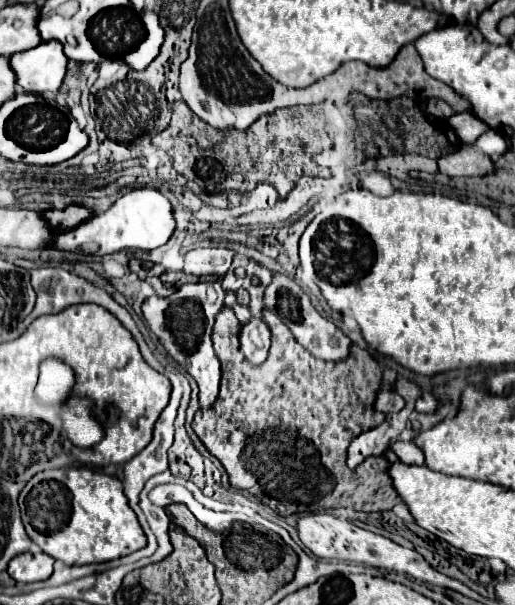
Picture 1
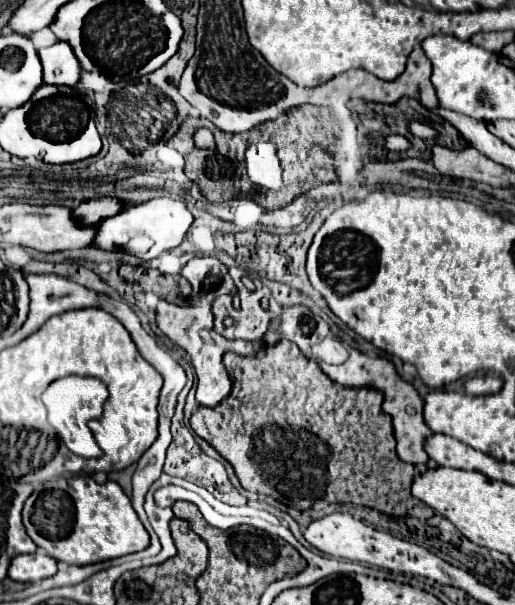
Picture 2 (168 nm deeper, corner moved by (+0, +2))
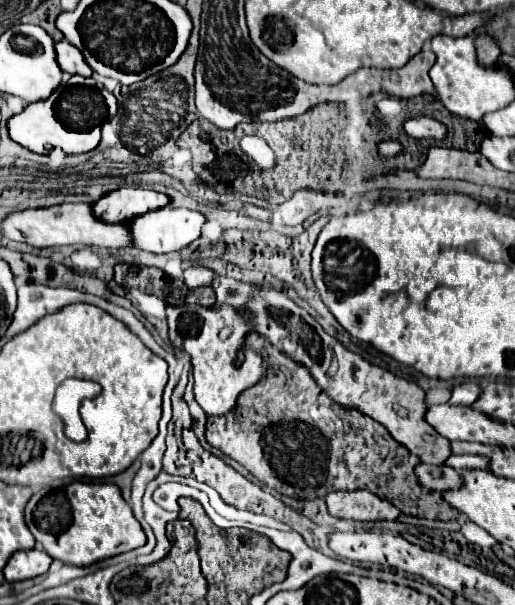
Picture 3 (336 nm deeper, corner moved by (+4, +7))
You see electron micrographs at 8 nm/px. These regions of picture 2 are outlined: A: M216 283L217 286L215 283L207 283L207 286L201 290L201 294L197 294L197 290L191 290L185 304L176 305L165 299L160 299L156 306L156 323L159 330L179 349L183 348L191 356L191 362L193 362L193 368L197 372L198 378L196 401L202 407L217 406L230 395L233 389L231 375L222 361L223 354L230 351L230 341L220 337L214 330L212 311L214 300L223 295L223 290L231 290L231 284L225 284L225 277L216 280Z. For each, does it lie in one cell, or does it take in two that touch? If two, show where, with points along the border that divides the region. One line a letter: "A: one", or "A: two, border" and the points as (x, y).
A: one

